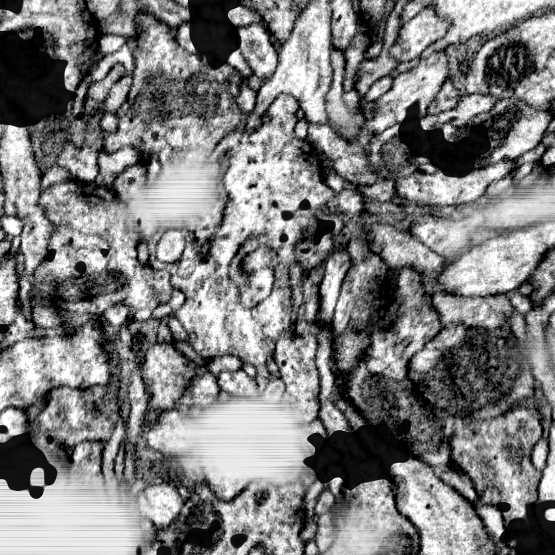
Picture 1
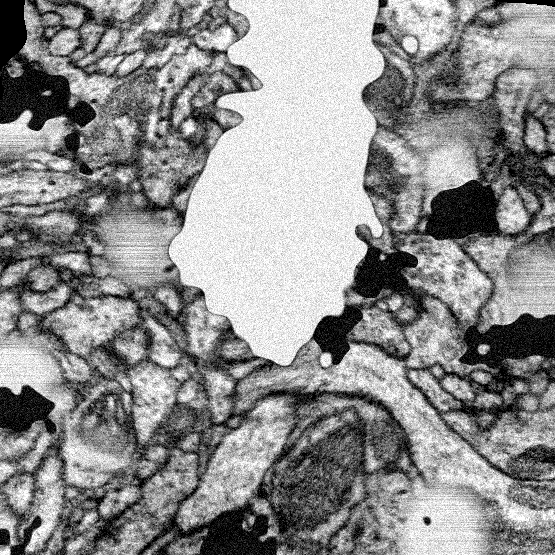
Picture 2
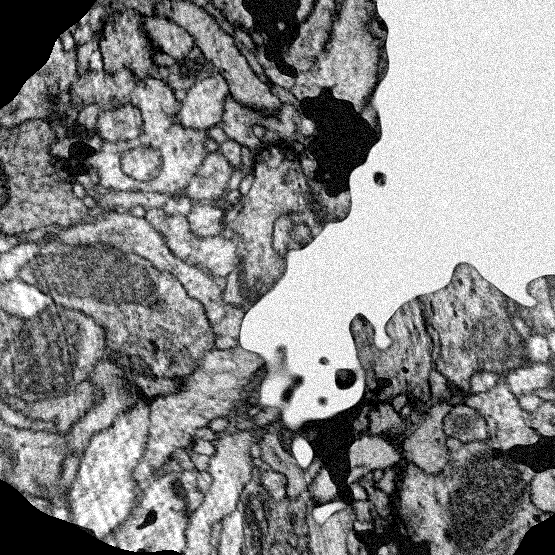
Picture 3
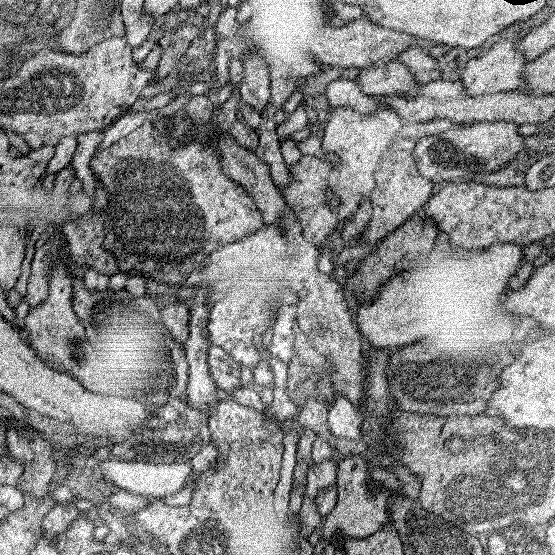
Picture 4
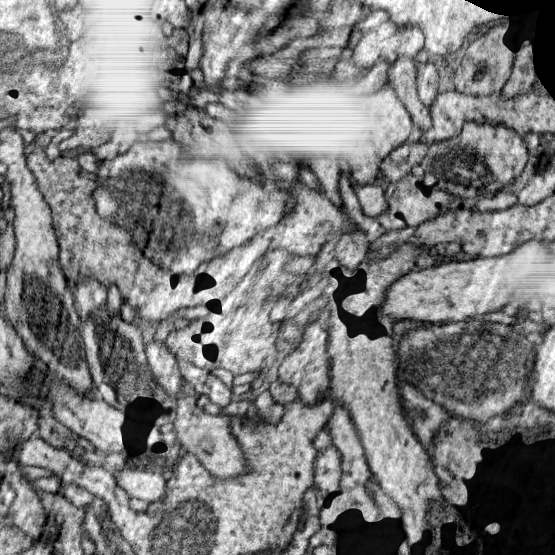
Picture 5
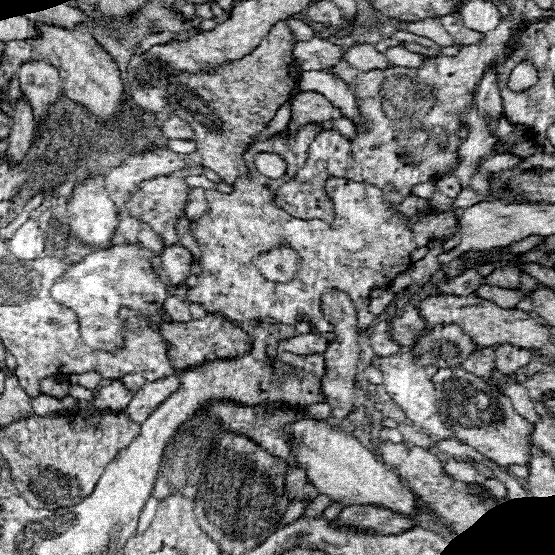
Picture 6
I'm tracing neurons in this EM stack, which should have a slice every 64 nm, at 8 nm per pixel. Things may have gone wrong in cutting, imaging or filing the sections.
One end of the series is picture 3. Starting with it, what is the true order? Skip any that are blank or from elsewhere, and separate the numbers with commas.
3, 1, 6, 2, 5, 4

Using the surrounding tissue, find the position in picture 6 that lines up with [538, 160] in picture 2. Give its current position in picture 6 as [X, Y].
[9, 183]

